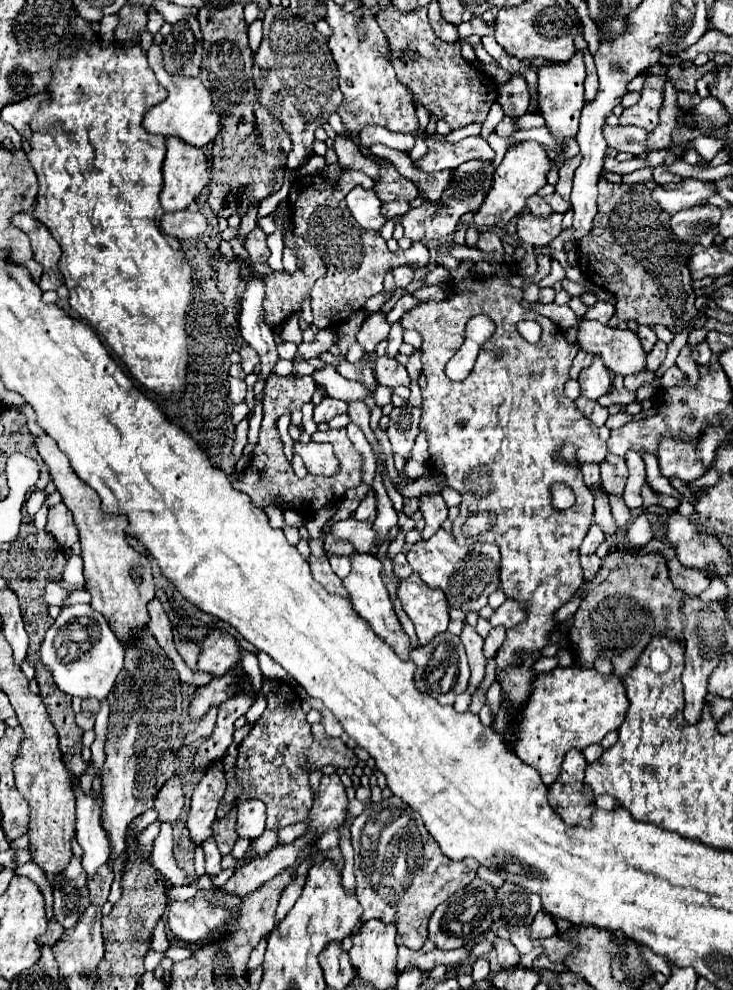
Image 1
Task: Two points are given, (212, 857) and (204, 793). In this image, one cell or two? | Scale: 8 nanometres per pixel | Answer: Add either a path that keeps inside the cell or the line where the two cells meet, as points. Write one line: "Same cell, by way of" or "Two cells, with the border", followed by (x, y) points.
Two cells, with the border (202, 846), (202, 844), (209, 837), (212, 836)

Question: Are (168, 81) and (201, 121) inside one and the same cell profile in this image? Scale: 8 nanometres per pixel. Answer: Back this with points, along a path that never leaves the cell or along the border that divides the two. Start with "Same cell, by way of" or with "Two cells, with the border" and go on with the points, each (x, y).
Same cell, by way of (182, 100)

